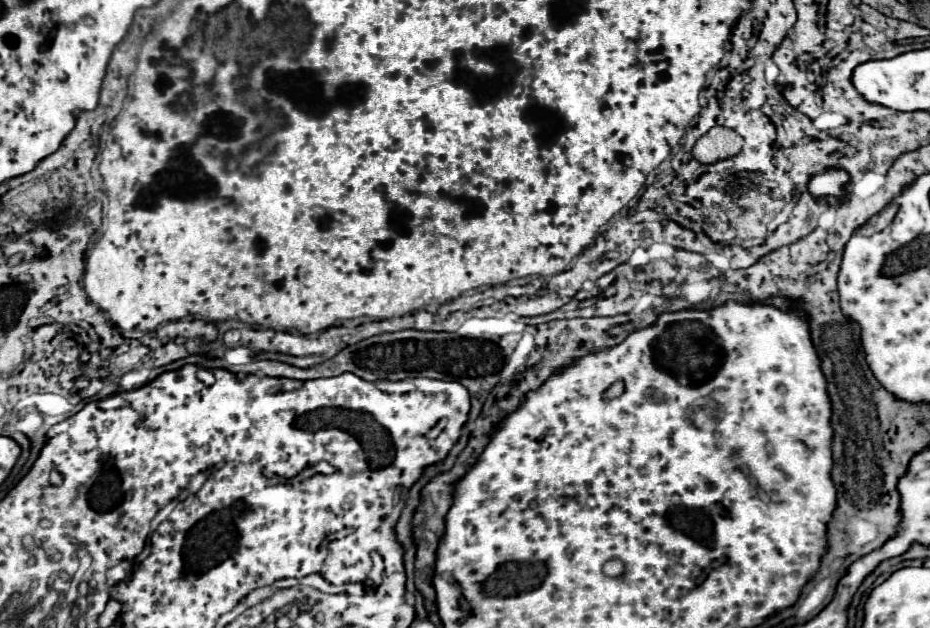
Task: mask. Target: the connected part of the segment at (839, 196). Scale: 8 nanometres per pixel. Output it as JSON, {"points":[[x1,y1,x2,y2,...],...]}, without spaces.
{"points":[[827,168,827,172,819,172,809,180,811,196,817,200,835,200,839,204,847,200,847,186,849,174,843,168]]}

